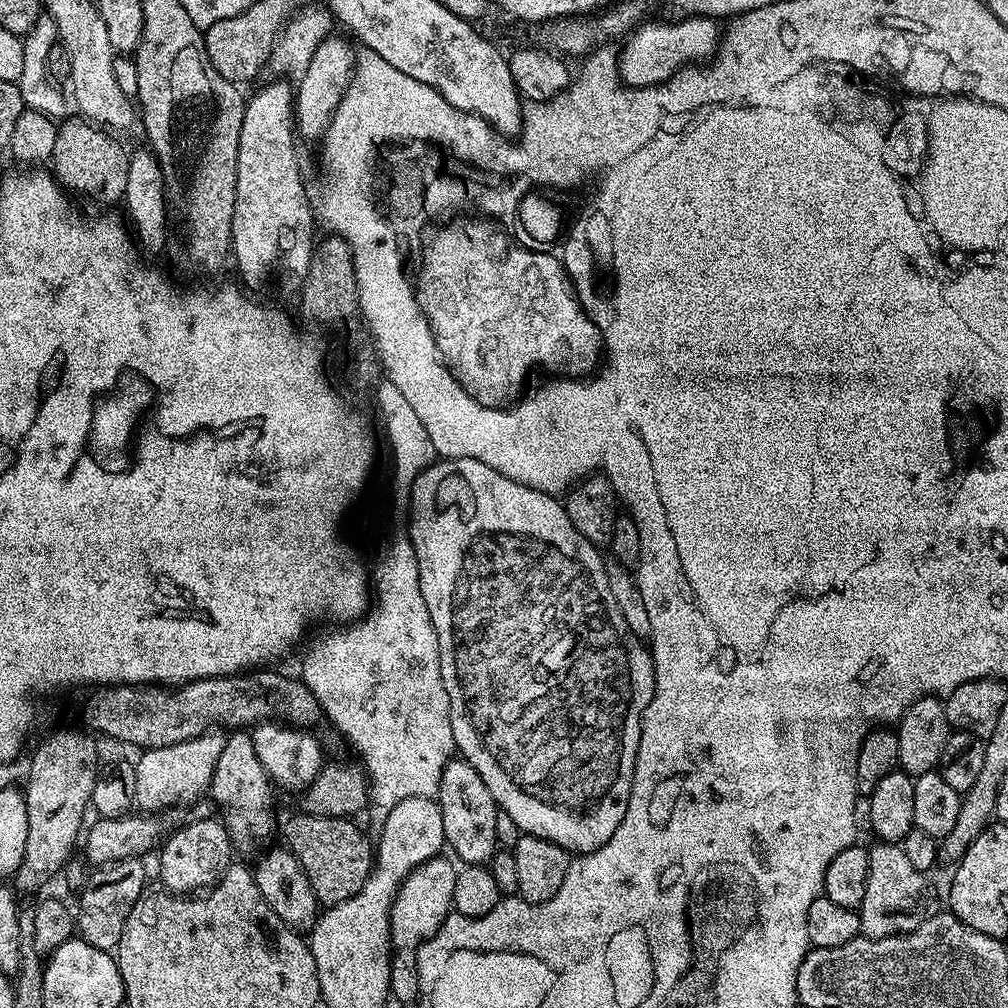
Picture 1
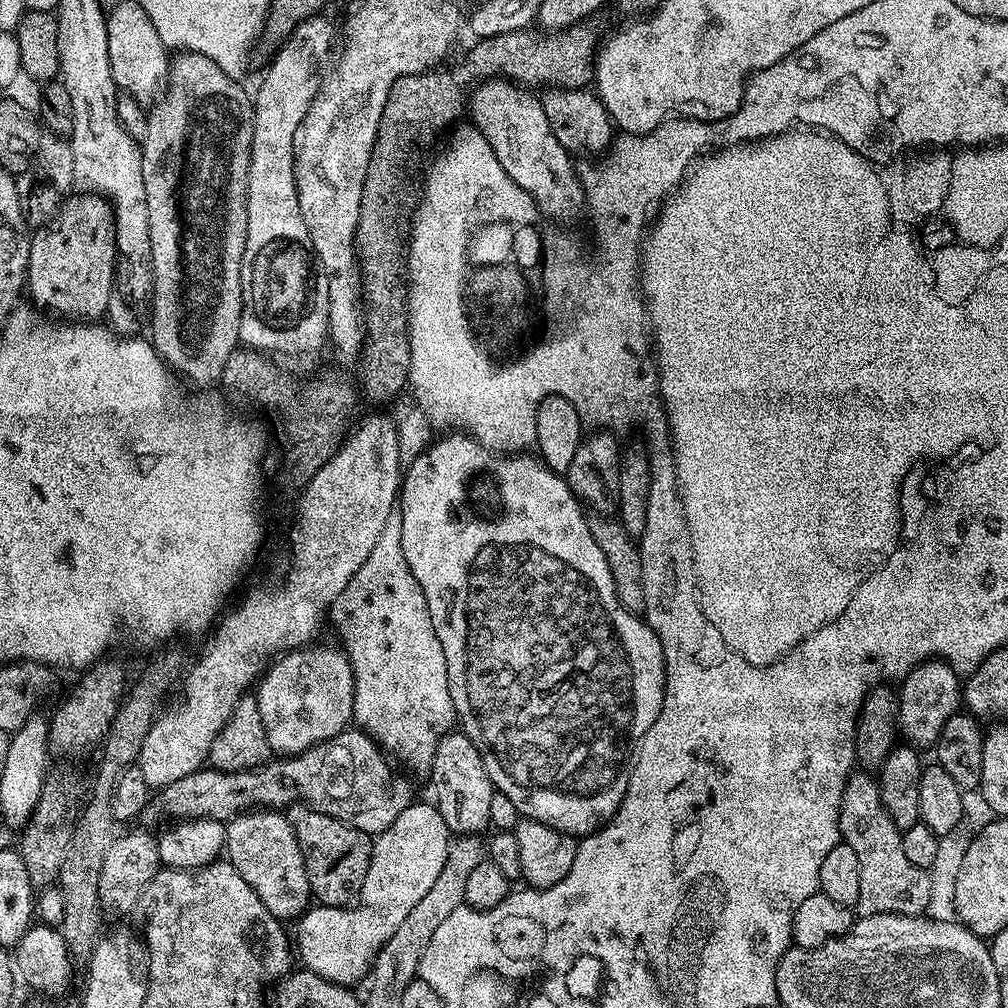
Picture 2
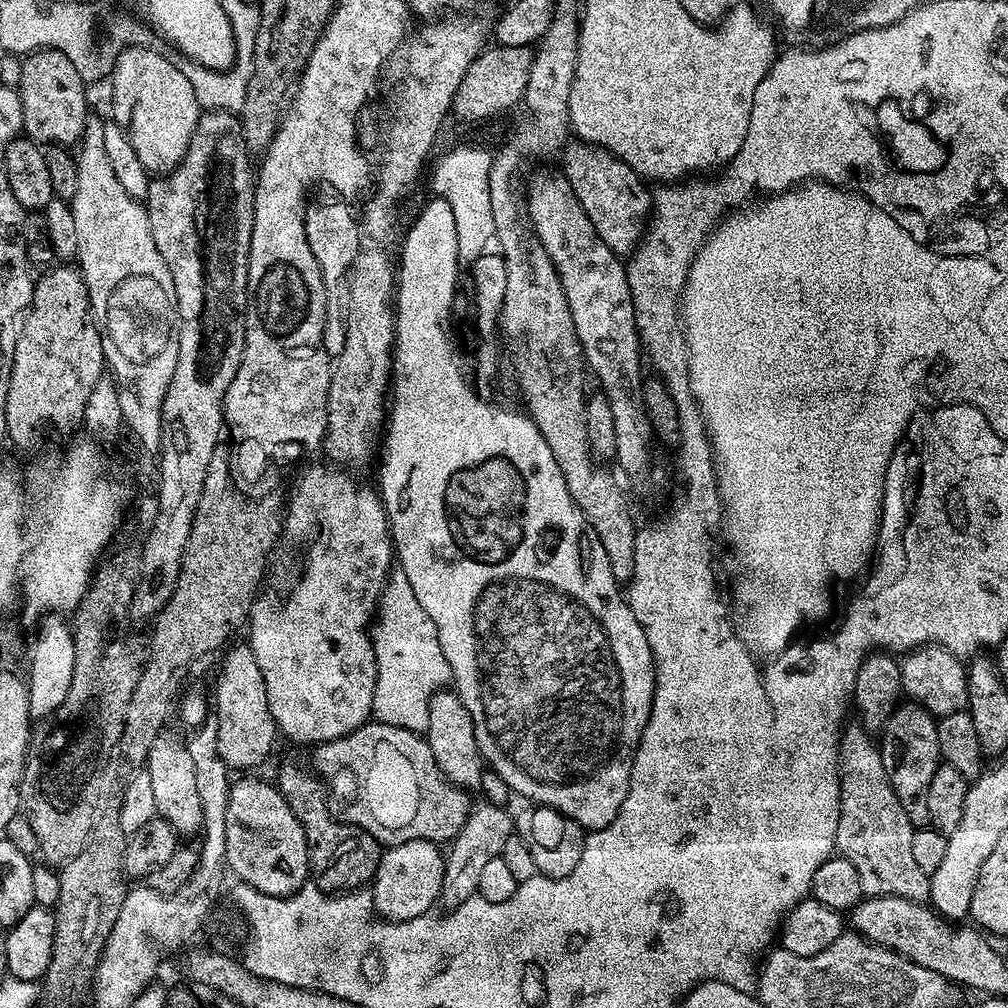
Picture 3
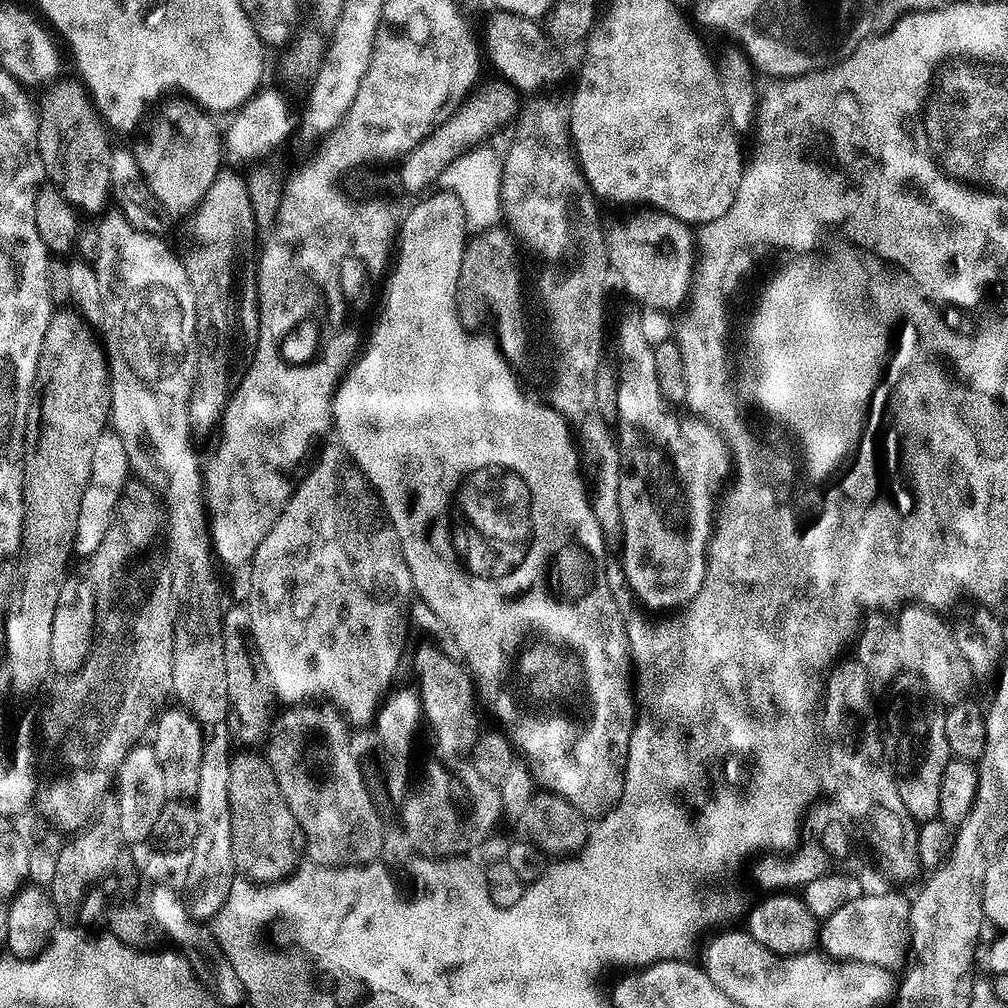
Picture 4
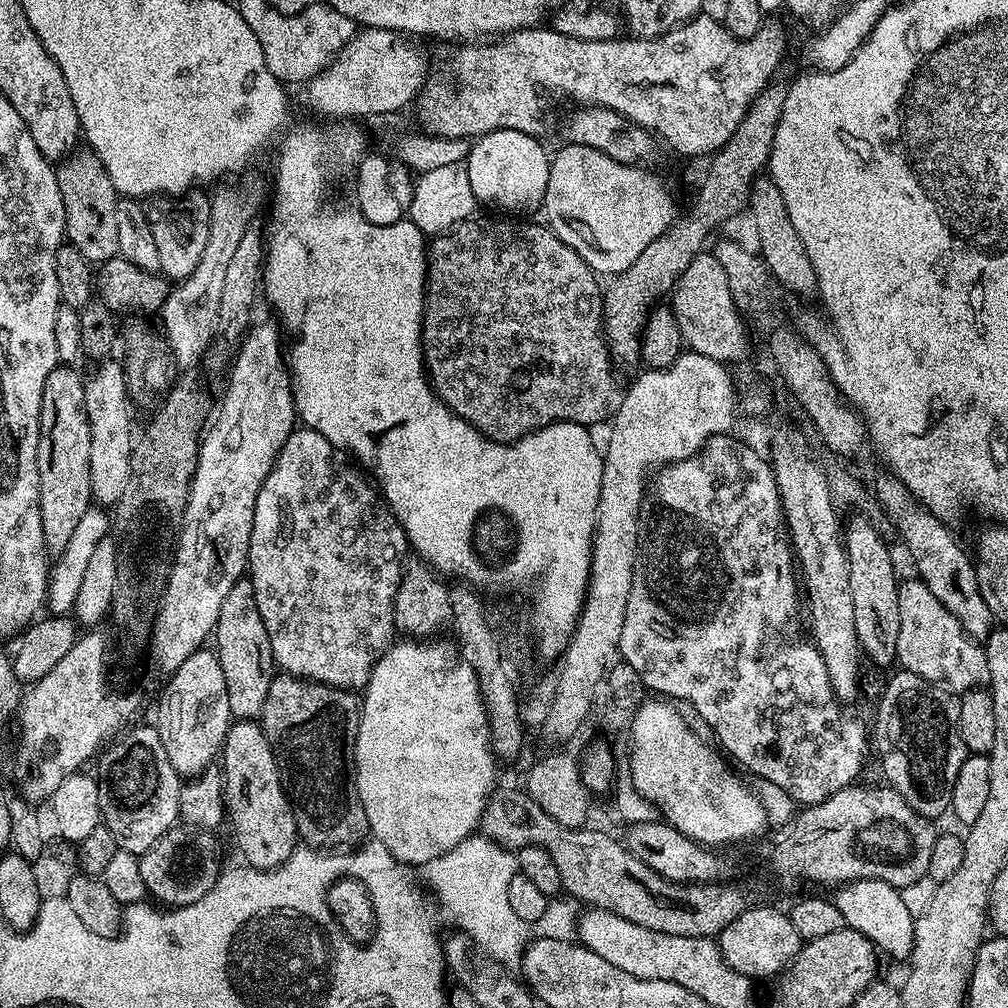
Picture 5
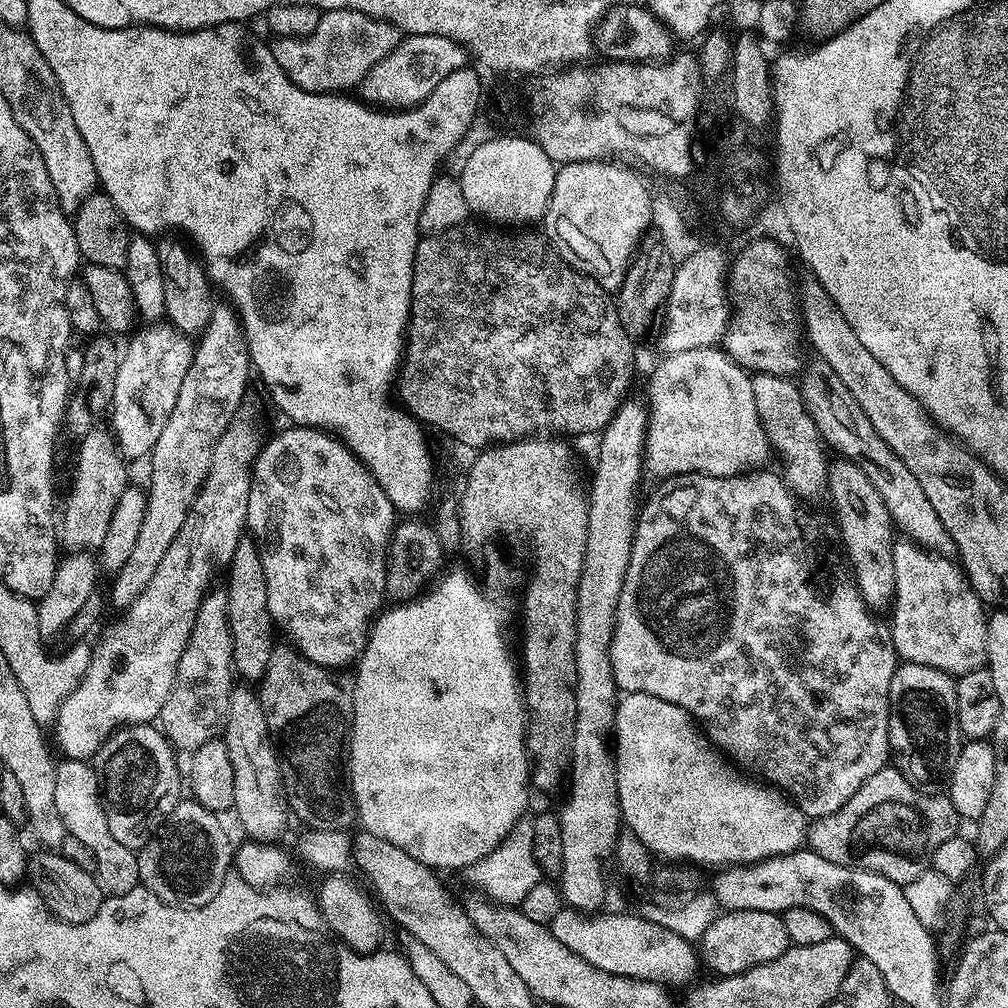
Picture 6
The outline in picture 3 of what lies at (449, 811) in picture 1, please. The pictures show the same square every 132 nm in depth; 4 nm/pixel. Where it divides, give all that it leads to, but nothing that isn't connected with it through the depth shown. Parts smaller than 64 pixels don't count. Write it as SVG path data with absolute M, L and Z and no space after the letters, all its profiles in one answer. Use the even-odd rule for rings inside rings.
M441 690L430 698L429 726L426 739L434 754L434 762L445 780L455 784L461 790L479 789L480 779L486 765L478 750L474 734L474 722L462 702L462 698L452 690Z

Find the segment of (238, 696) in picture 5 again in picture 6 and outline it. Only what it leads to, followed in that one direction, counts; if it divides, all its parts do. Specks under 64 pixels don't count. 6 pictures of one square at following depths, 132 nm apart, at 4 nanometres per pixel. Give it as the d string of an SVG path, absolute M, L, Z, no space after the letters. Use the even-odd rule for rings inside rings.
M251 535L240 537L234 554L226 565L228 582L226 589L229 598L229 626L233 640L232 663L235 671L246 676L247 681L258 682L266 674L270 654L274 647L272 628L274 621L266 602L266 573L262 570L260 548Z

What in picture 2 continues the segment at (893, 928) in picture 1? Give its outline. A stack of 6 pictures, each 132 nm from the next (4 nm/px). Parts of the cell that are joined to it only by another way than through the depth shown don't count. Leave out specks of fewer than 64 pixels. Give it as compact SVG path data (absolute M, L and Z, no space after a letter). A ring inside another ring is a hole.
M856 770L848 777L842 802L840 803L840 838L843 843L854 850L858 857L858 867L862 874L859 876L860 888L858 890L858 902L855 911L860 916L873 916L874 914L898 914L899 916L919 916L927 913L928 903L932 900L932 880L927 871L912 865L902 851L902 829L894 826L894 818L886 810L882 802L880 786L875 775L867 771Z

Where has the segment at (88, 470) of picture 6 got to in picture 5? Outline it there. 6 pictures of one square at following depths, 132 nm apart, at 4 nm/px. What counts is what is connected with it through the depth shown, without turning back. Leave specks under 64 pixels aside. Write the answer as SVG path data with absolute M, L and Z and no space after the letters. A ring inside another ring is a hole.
M108 358L95 365L96 373L87 377L84 386L84 413L90 426L90 486L95 503L115 505L130 474L130 454L134 443L132 418L128 414L130 393L126 368L116 358Z

